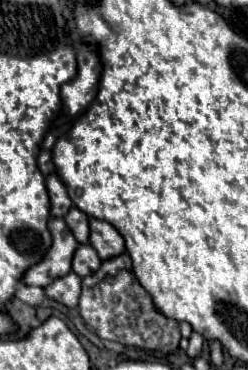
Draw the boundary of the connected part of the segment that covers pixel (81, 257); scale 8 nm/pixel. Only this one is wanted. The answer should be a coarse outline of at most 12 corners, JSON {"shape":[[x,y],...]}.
{"shape":[[79,245],[71,269],[91,275],[101,265],[91,245]]}

